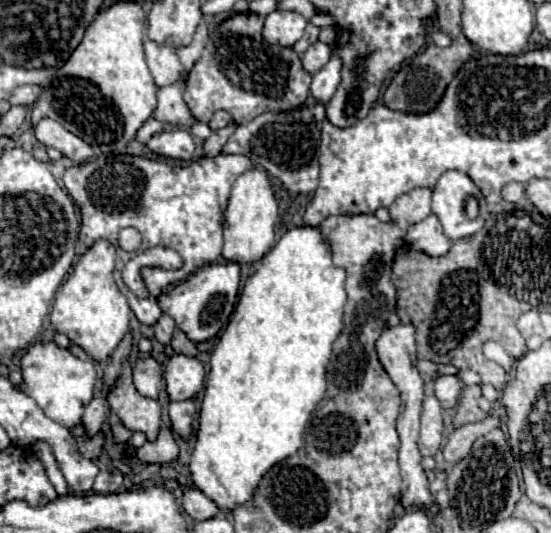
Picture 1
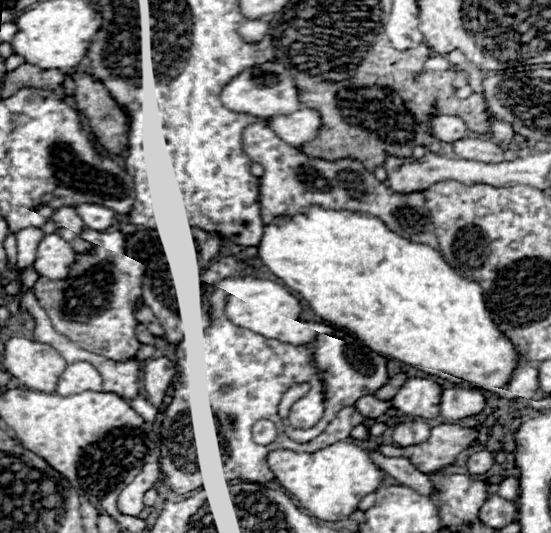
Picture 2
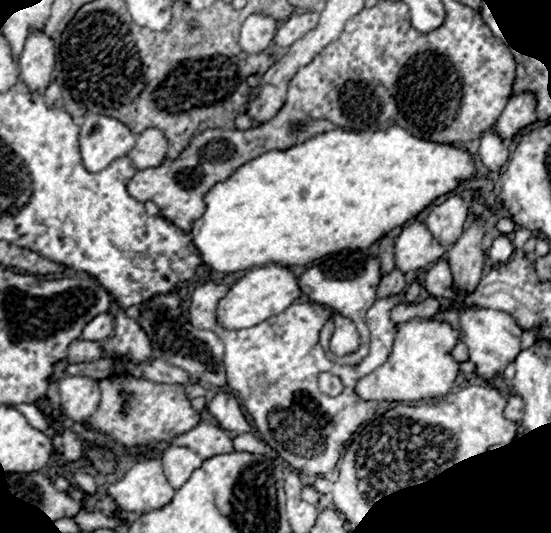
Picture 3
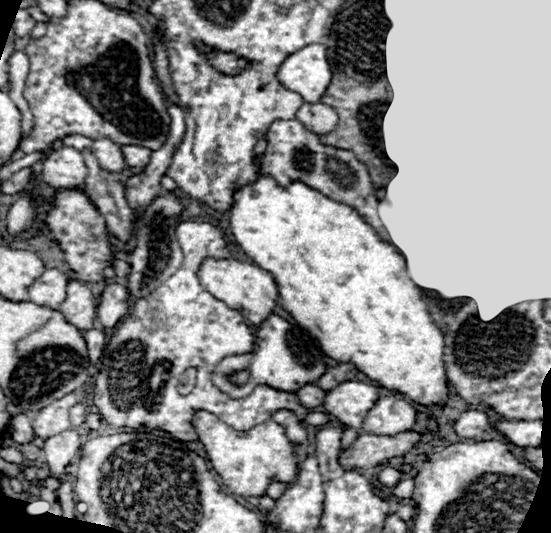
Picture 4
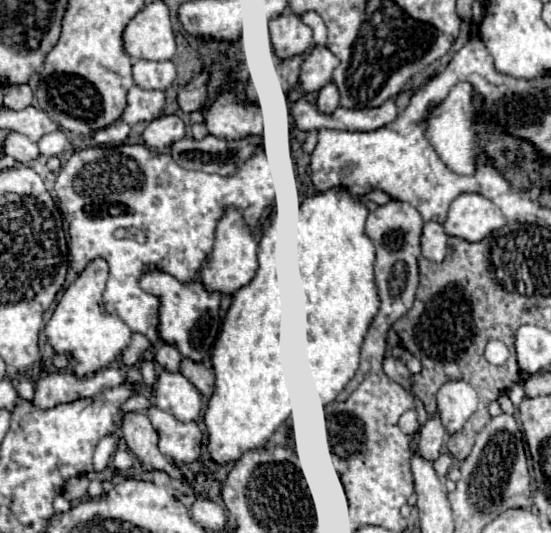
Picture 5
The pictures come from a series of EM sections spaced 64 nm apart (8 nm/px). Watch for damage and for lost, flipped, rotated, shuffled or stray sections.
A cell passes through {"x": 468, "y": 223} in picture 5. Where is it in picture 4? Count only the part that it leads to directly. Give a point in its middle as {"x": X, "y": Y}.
{"x": 306, "y": 70}

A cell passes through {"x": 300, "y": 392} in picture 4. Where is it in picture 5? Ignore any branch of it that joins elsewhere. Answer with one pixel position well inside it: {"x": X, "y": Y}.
{"x": 167, "y": 356}

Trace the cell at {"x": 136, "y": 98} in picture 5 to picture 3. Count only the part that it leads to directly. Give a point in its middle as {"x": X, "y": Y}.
{"x": 207, "y": 440}

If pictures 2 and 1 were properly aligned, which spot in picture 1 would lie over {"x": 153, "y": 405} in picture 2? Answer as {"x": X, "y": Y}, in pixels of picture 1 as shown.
{"x": 146, "y": 140}

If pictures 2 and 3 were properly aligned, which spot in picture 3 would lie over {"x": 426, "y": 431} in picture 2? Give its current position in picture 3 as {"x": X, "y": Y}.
{"x": 443, "y": 267}

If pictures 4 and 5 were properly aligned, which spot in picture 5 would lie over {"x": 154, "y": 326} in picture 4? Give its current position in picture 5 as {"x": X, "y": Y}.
{"x": 158, "y": 182}

